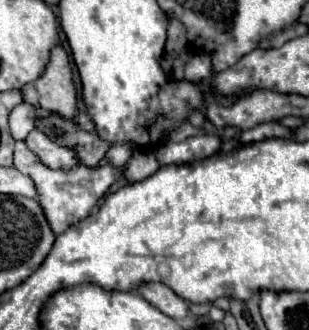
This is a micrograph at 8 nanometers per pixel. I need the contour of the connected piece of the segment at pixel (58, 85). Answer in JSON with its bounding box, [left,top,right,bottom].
[22,46,78,118]

